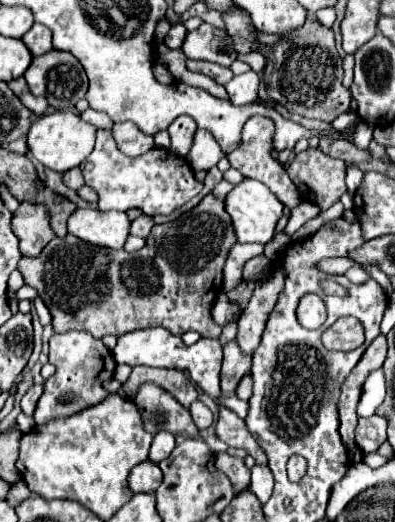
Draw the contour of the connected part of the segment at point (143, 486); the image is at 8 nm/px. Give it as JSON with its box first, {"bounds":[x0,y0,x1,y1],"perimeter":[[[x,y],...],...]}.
{"bounds":[128,460,162,494],"perimeter":[[[146,460],[130,470],[128,484],[134,494],[136,492],[150,492],[152,494],[162,484],[162,470],[158,468],[158,464]]]}

